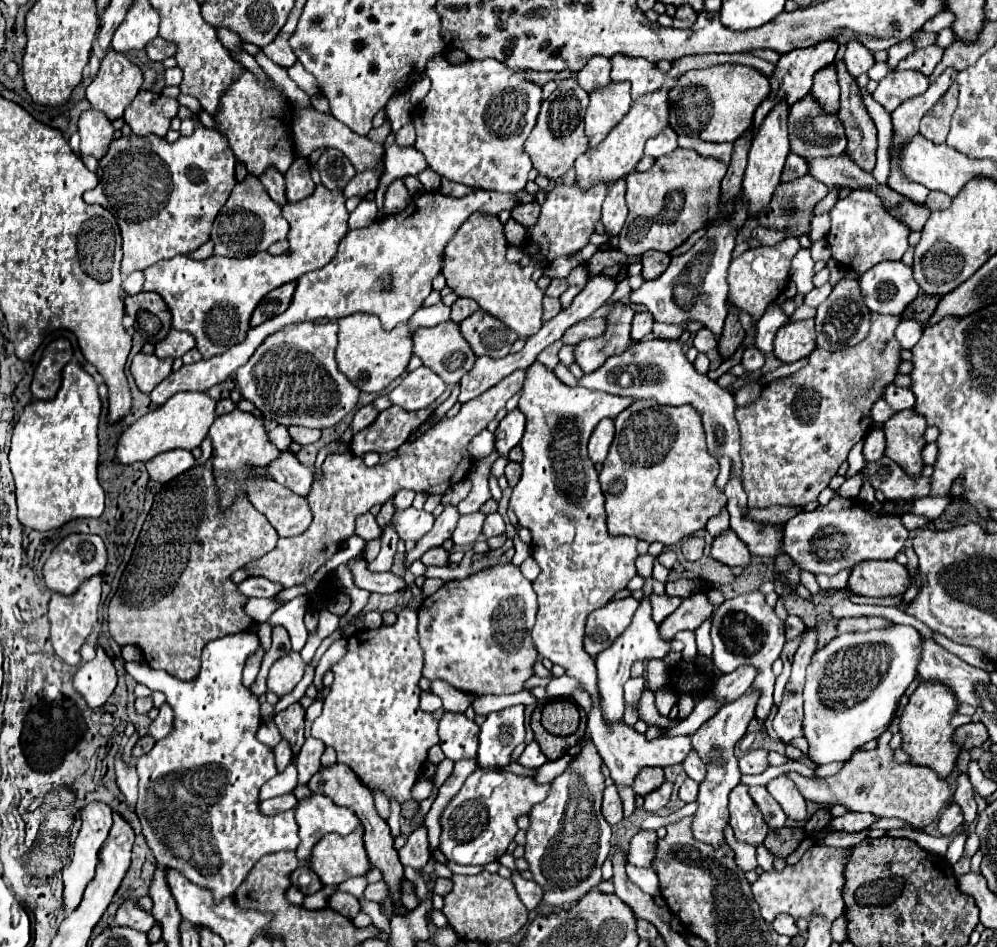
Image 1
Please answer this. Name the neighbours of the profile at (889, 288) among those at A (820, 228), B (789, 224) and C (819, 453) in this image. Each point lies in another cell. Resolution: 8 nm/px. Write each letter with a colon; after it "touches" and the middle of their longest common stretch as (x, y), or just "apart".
A: apart
B: apart
C: touches (885, 314)

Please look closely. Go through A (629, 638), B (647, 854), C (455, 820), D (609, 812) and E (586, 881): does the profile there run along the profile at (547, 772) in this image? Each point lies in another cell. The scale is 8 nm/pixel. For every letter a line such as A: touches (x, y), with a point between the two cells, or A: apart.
A: apart
B: apart
C: touches (539, 782)
D: apart
E: touches (564, 771)

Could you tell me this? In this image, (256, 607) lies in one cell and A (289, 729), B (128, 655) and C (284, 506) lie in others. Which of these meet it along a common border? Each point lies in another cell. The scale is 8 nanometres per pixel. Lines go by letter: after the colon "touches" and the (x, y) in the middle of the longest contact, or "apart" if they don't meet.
A: apart
B: apart
C: apart

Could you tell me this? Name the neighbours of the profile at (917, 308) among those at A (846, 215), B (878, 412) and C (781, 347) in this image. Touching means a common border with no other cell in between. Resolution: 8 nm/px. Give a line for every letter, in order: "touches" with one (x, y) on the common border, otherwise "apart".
A: apart
B: apart
C: apart

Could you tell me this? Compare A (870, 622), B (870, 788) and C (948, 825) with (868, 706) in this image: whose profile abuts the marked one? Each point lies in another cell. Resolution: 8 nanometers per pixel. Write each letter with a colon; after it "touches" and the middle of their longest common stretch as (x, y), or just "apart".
A: touches (864, 631)
B: touches (852, 755)
C: apart

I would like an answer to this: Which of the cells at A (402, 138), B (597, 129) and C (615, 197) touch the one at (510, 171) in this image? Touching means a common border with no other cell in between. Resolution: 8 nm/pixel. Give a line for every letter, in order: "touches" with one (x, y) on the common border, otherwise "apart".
A: touches (415, 132)
B: apart
C: apart

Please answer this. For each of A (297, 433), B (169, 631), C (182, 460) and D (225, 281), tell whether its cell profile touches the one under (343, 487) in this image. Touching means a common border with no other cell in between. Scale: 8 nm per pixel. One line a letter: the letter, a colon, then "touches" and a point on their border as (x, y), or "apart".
A: apart
B: touches (263, 554)
C: apart
D: apart

